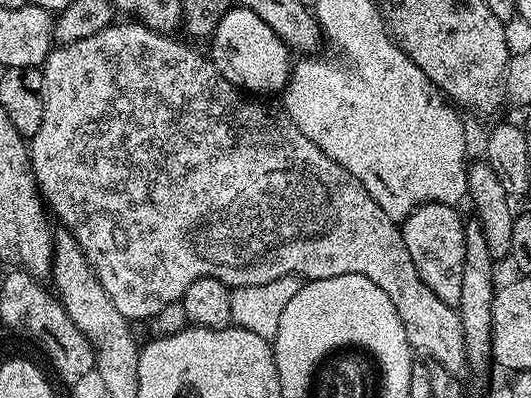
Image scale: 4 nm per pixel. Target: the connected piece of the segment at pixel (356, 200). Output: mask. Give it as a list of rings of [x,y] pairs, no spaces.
[[[113,21],[109,27],[100,29],[99,33],[91,37],[74,43],[62,43],[49,52],[43,64],[43,125],[39,125],[39,133],[31,136],[27,143],[29,163],[33,167],[33,176],[37,178],[37,189],[42,200],[54,216],[57,214],[61,218],[60,226],[74,235],[91,269],[95,269],[103,289],[107,289],[107,297],[111,297],[115,309],[119,309],[119,313],[123,313],[123,317],[130,321],[152,320],[159,309],[180,301],[191,281],[199,281],[203,277],[223,281],[231,289],[248,289],[251,285],[267,285],[267,281],[275,281],[284,275],[310,280],[359,273],[375,281],[375,285],[379,285],[379,289],[391,297],[391,305],[395,305],[405,326],[409,346],[418,356],[426,355],[421,357],[441,363],[443,369],[461,373],[467,367],[461,316],[454,308],[439,301],[439,297],[435,297],[427,285],[423,285],[423,277],[419,277],[415,261],[411,261],[411,253],[407,253],[407,245],[403,245],[398,220],[383,213],[365,186],[351,173],[347,173],[343,165],[327,157],[327,153],[323,153],[323,149],[319,149],[319,145],[308,139],[284,114],[272,115],[261,104],[264,102],[246,97],[240,87],[224,79],[219,69],[215,69],[212,59],[202,52],[201,56],[195,48],[173,39],[177,37],[153,31],[143,23],[125,22],[129,23]]]

